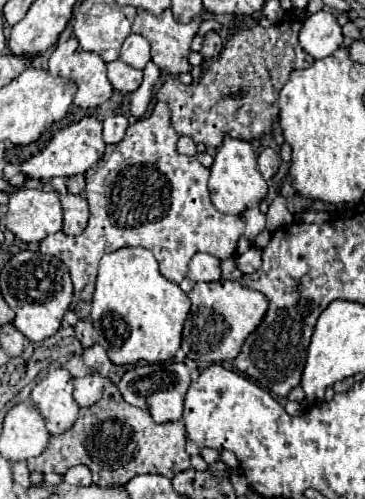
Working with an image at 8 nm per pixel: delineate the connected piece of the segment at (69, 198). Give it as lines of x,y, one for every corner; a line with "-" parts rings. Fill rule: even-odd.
64,195
60,197
64,209
64,227
62,231
68,235
78,235
88,223
88,203
82,195

